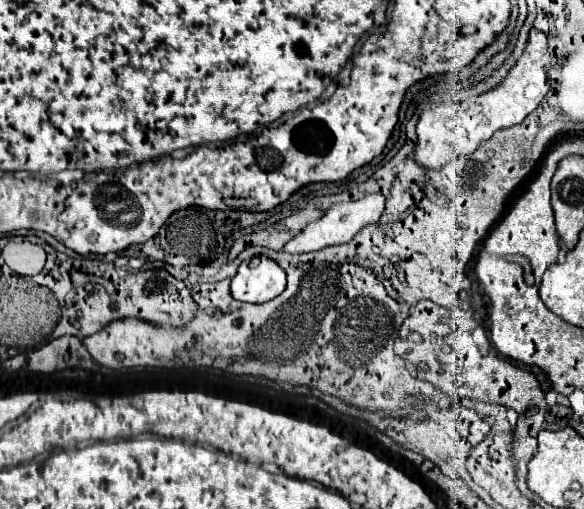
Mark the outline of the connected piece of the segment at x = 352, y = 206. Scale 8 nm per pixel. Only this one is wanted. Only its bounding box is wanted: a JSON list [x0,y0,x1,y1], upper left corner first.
[284,193,384,255]

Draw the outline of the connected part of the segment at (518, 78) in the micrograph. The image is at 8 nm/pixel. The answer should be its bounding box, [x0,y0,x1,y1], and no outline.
[412,29,550,169]

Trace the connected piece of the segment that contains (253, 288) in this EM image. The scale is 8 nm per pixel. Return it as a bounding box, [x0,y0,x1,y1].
[230,257,286,303]

